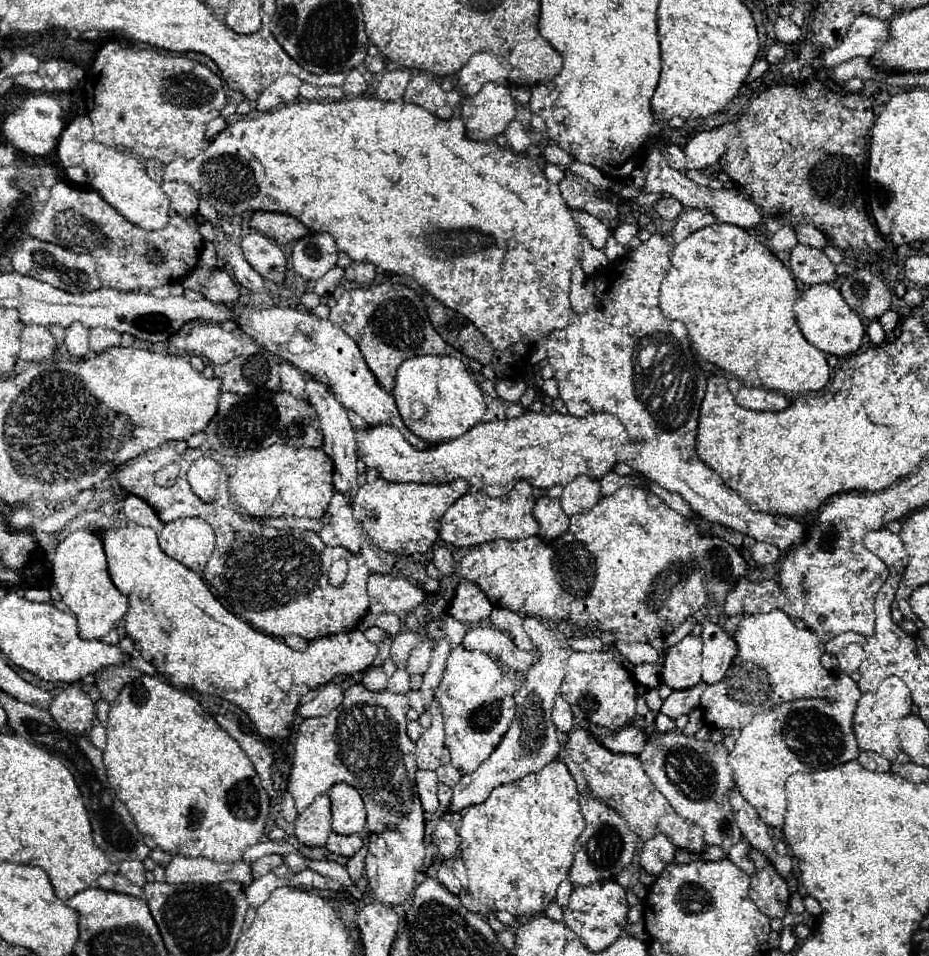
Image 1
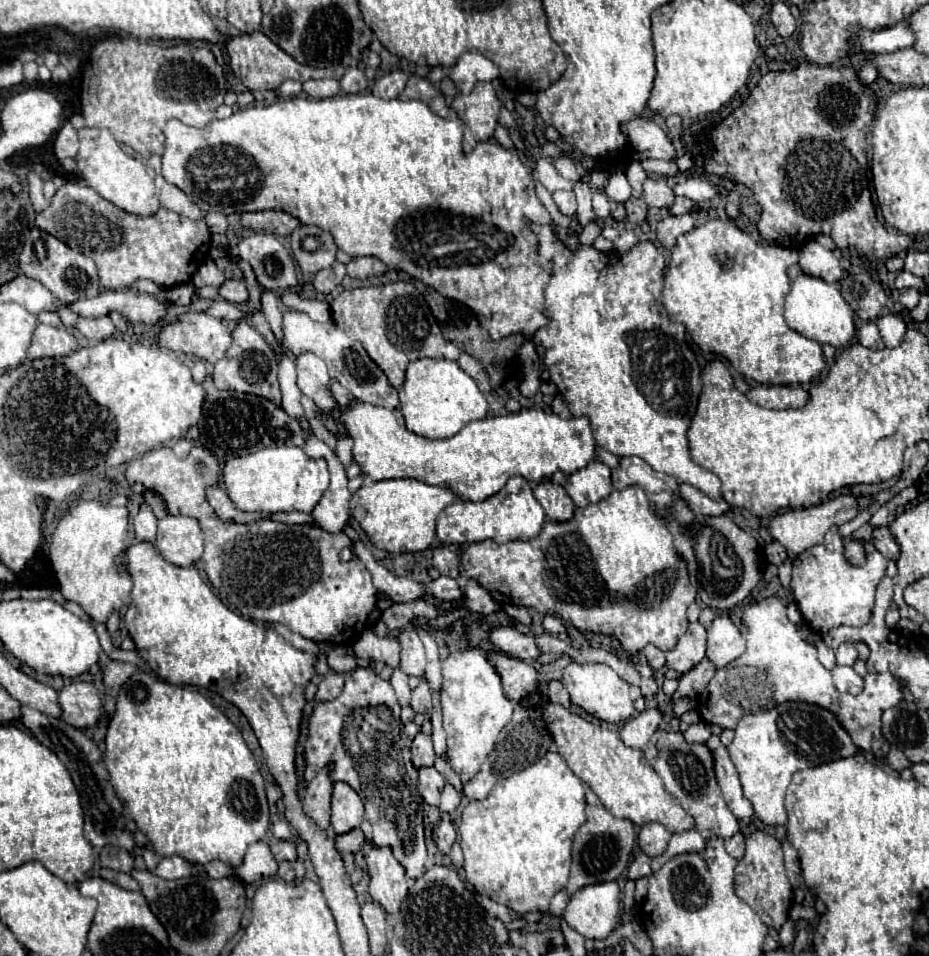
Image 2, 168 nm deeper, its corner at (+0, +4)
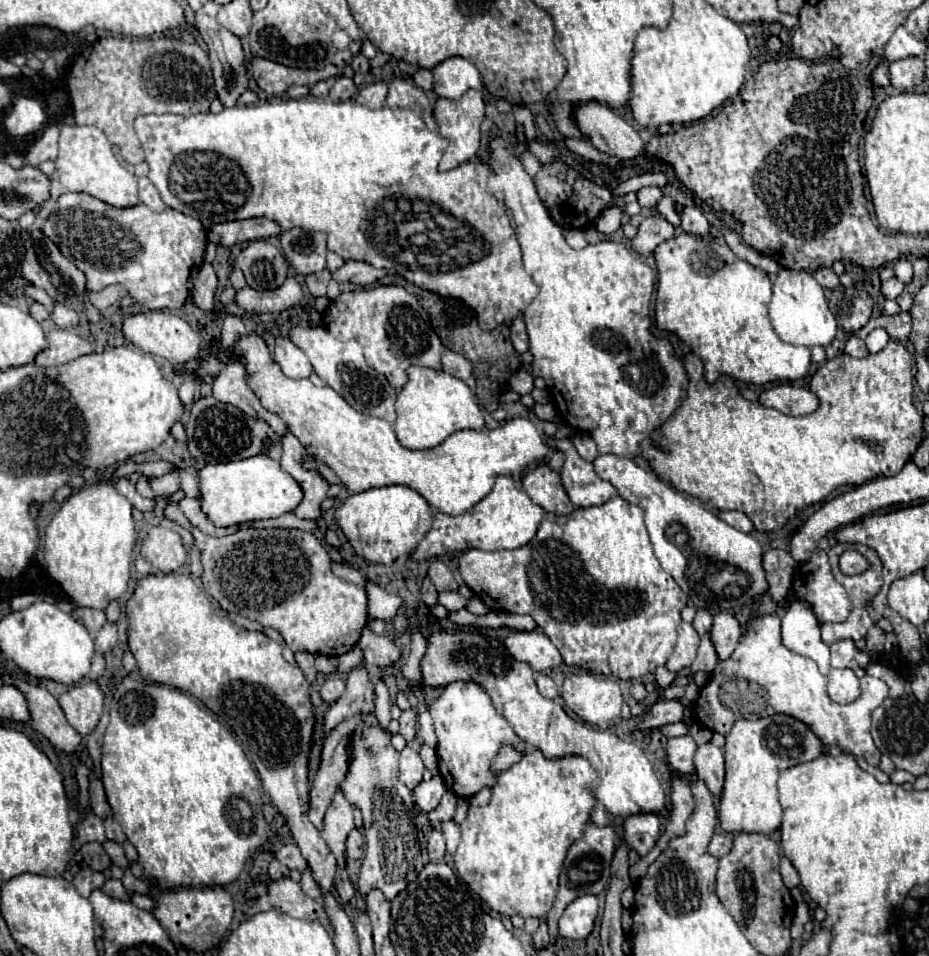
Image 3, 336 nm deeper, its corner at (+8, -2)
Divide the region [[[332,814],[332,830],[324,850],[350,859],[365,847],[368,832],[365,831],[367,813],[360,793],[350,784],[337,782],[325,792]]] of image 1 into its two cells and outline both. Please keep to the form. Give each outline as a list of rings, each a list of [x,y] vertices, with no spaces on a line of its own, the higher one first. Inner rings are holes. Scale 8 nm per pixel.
[[[337,782],[325,792],[332,814],[332,830],[339,834],[358,834],[365,831],[367,813],[360,793],[350,784]]]
[[[333,831],[329,834],[327,846],[324,847],[324,850],[330,850],[330,852],[334,852],[334,854],[344,856],[344,860],[350,859],[357,850],[365,847],[367,835],[367,831],[358,834],[339,834],[339,832]]]

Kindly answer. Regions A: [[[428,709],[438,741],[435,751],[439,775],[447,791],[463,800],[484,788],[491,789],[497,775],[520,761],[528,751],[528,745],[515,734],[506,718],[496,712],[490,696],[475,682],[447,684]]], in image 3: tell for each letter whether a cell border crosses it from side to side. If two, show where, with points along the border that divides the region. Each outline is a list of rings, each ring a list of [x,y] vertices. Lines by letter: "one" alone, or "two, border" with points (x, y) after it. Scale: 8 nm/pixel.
A: two, border (522, 754), (510, 744), (504, 746), (498, 752), (492, 764), (492, 770), (497, 774)

